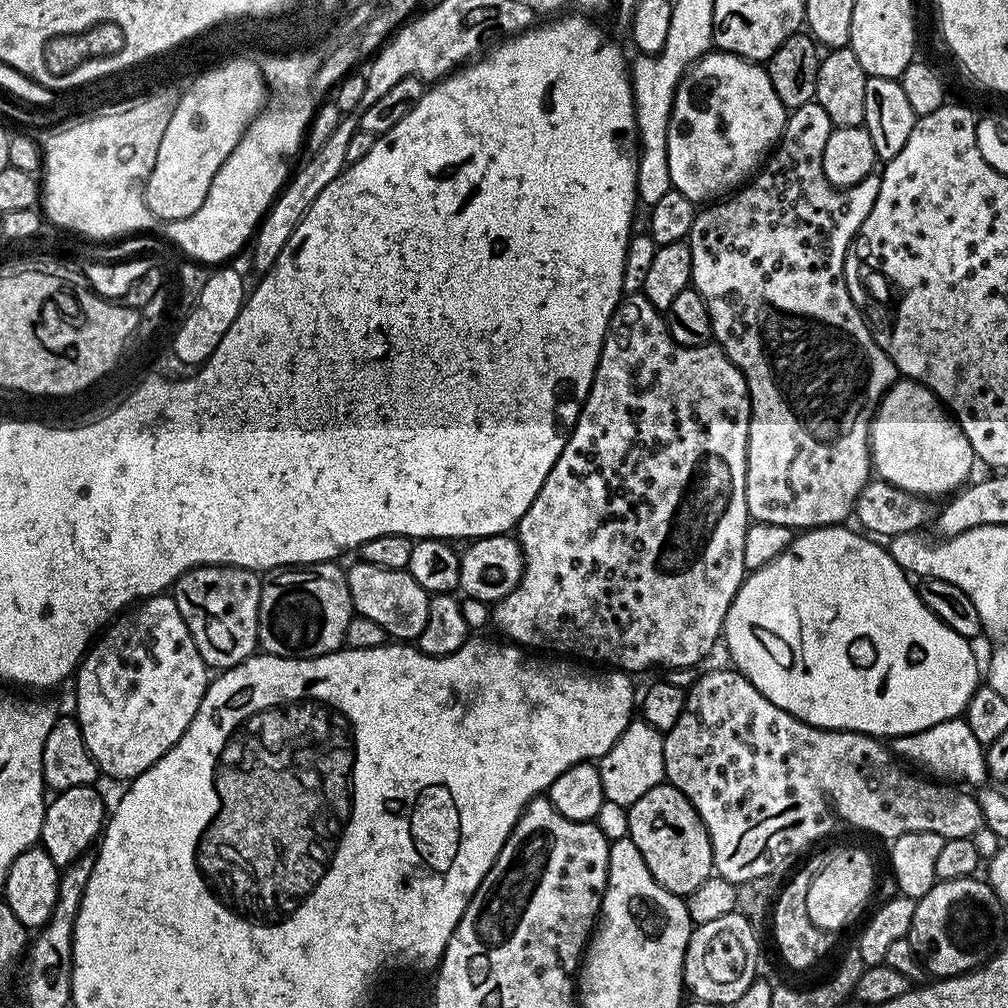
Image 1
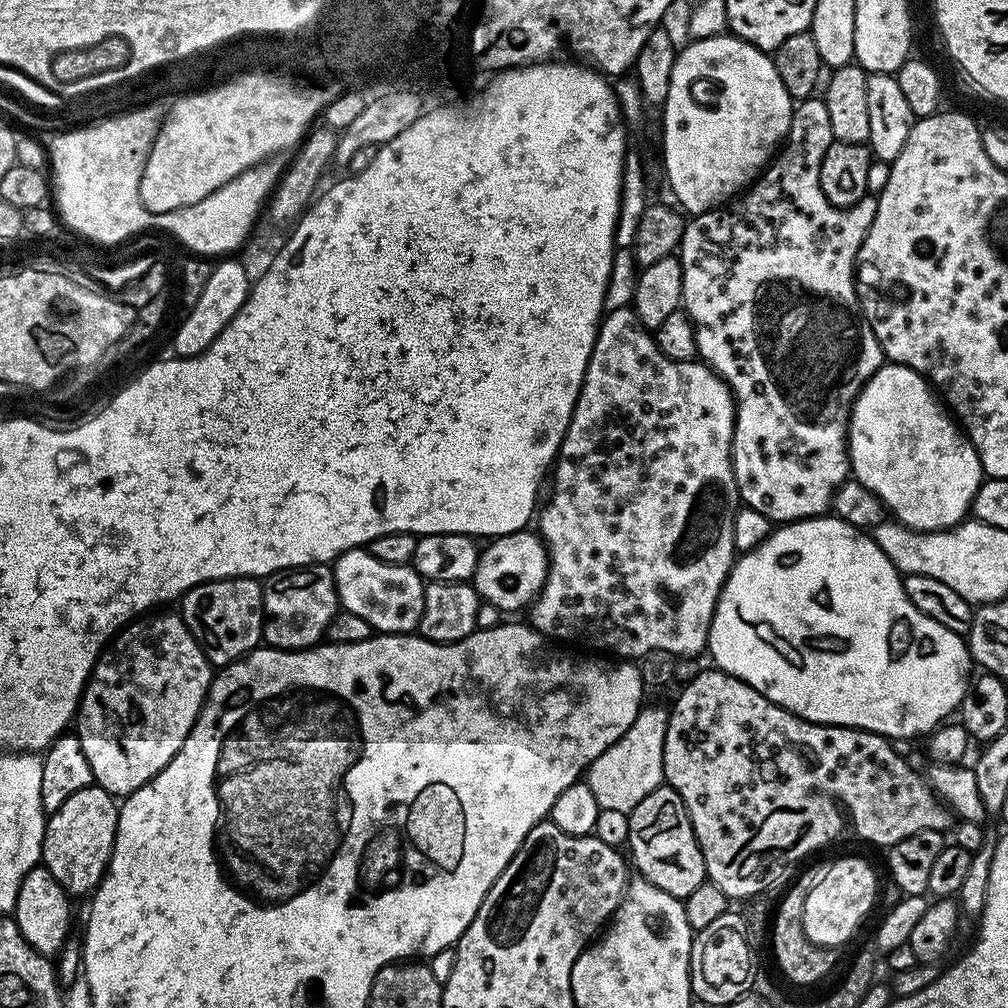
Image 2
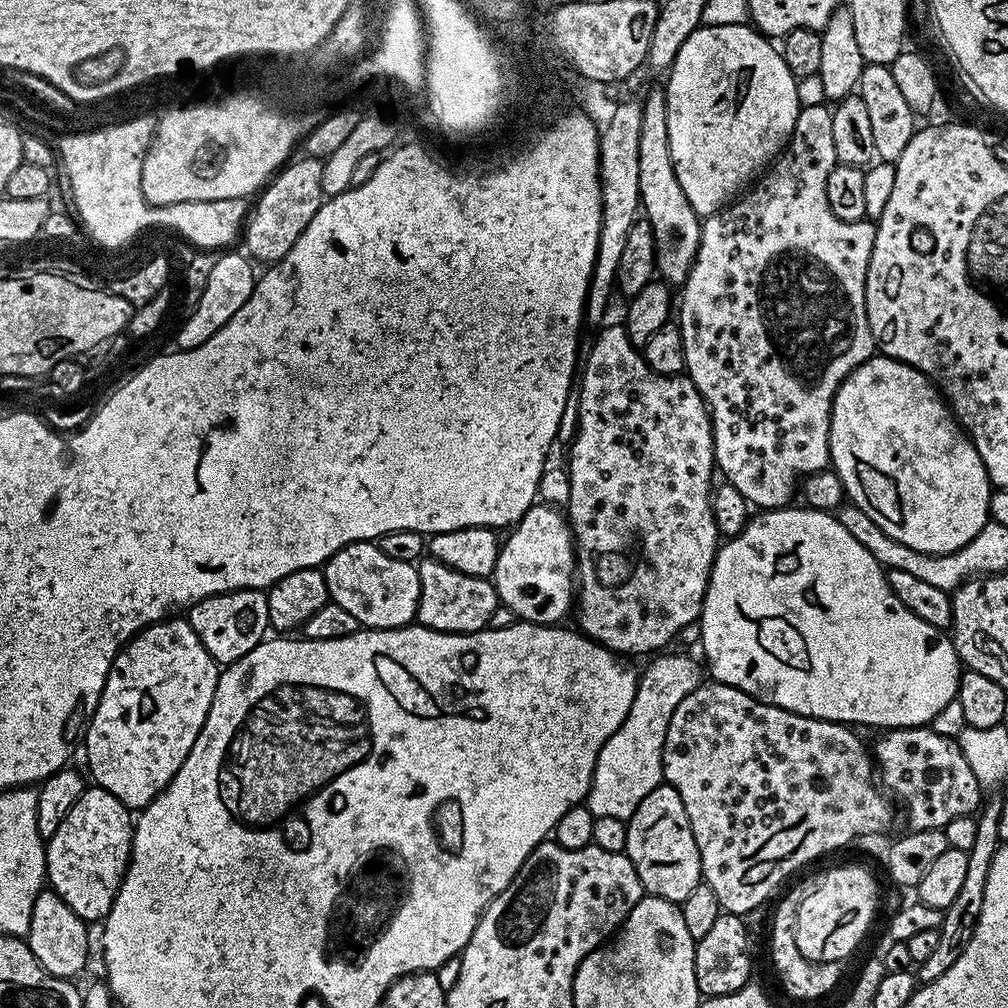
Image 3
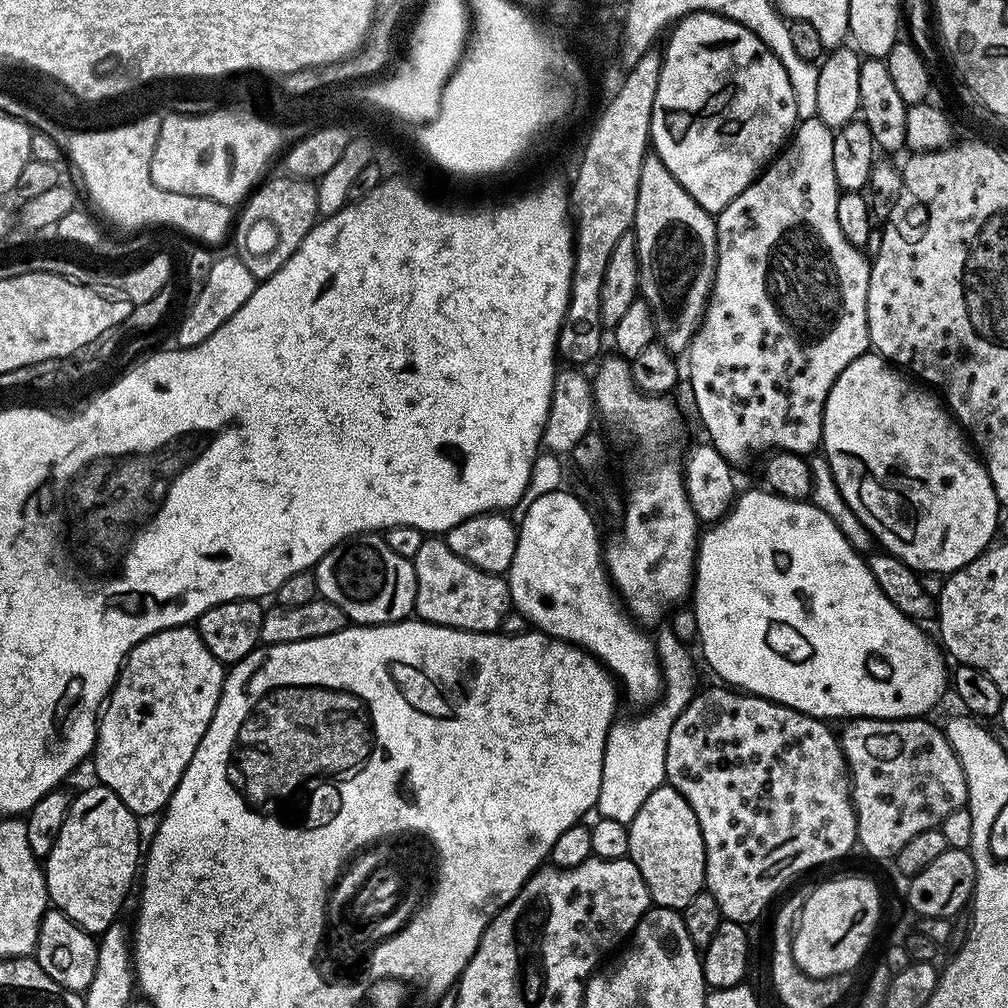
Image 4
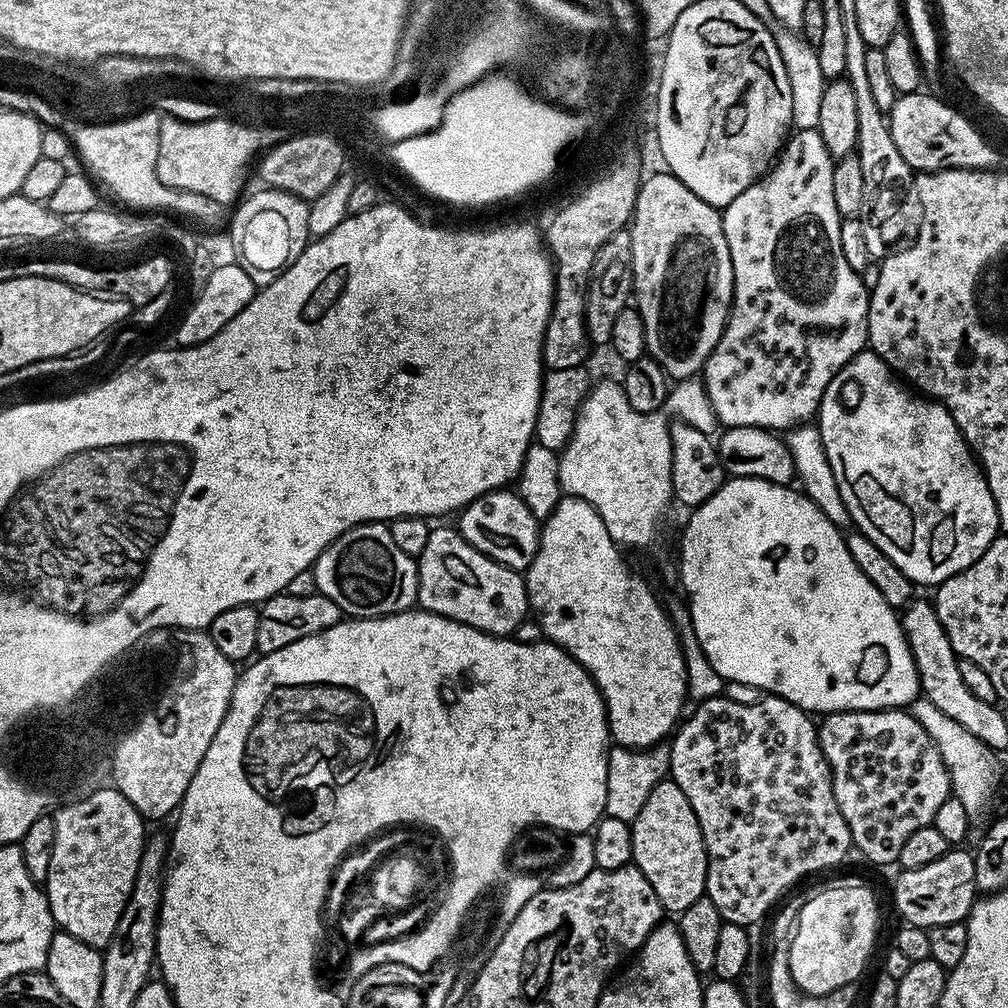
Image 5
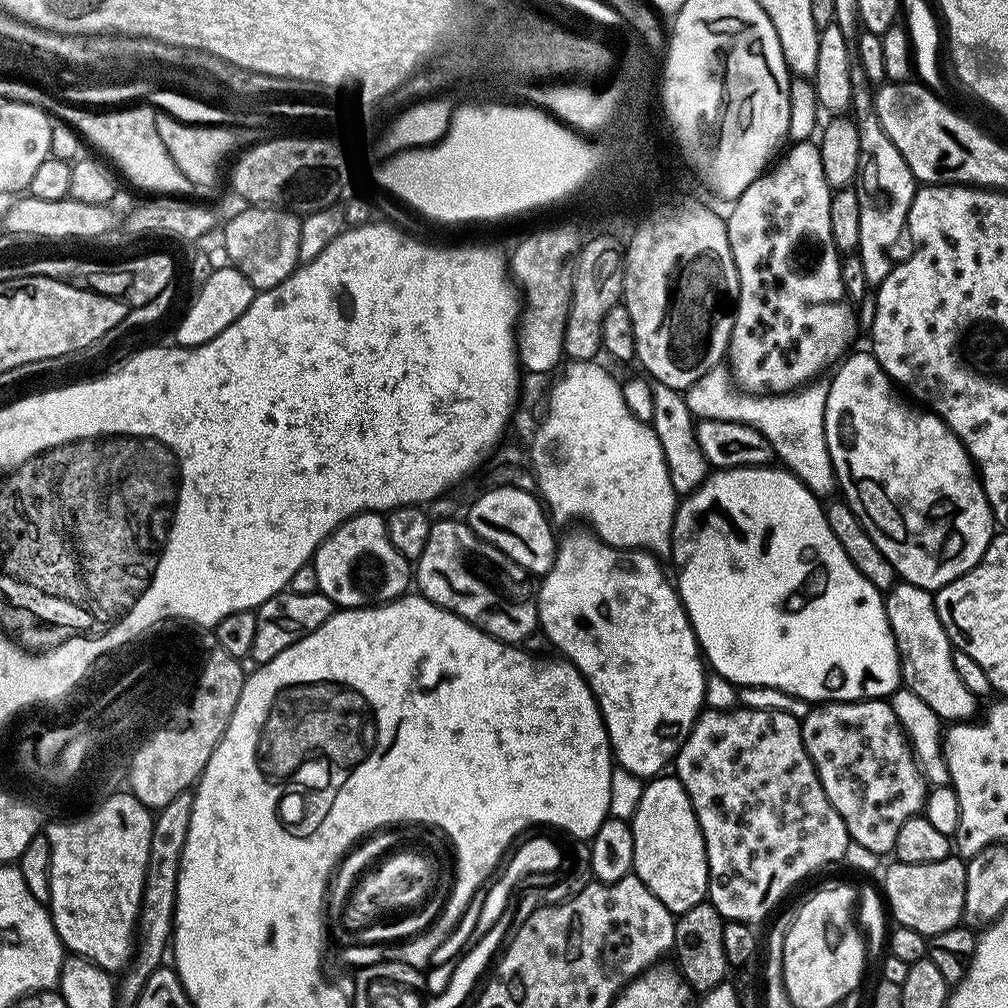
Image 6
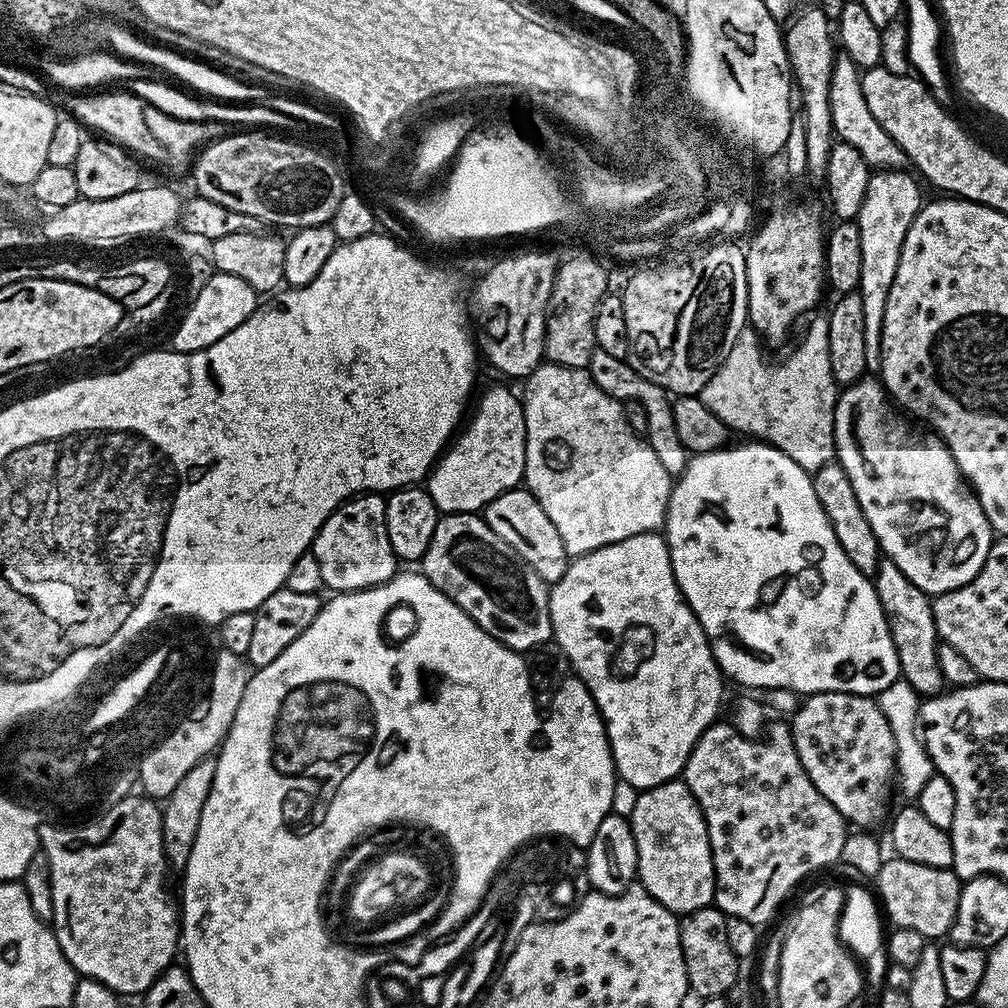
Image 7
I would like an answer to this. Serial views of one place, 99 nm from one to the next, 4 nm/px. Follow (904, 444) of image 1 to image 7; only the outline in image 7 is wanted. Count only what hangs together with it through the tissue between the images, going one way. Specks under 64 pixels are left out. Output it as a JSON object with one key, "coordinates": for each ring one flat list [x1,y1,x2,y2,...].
{"coordinates":[[865,375,853,384,847,385,836,398,836,409,834,410,832,442,836,446,835,459,842,466,842,470,846,470,846,478,850,478,850,486,854,486,854,494,858,494,858,506,862,506,862,514,866,514,866,522,870,522,870,530,874,530,874,538,878,538,881,553,896,563,898,570,902,570,902,574,906,574,906,578,910,578,910,582,914,582,914,586,918,586,924,592,929,594,949,592,955,588,966,586,975,578,978,570,982,570,982,566,986,562,986,554,994,539,994,533,982,510,980,499,977,498,972,485,965,480,943,440,927,431,924,431,925,433,915,432,906,421,900,420,899,415,901,416,901,413,894,407,893,401,884,391,883,383,875,375]]}

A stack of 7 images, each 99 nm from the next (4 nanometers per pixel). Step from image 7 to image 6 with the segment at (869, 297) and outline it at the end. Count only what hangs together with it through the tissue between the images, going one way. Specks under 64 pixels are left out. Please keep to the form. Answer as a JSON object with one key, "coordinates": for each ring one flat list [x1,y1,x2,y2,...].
{"coordinates":[[859,62,852,65,851,109,854,111,860,143,860,170,854,188,858,198,858,214,862,214,858,229,858,255,866,274,866,282,869,286,878,286,886,274,890,274,893,266,893,261,888,260,888,248,899,242,900,235,905,235,908,211,916,197,918,181,910,166,906,166,906,158,898,154,898,146,894,146,886,130,882,130,882,122,878,122,874,88]]}

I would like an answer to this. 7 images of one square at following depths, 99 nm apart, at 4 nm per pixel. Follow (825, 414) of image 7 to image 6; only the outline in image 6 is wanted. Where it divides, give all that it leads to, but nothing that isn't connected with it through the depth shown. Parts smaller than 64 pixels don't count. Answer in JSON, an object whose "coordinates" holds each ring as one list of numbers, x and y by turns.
{"coordinates":[[727,365,712,367,685,391,685,400,695,419,742,422,756,429,772,443,775,459,799,478,818,498,837,491,836,471,826,446,824,415,828,384,812,382,794,392,758,395,734,387]]}

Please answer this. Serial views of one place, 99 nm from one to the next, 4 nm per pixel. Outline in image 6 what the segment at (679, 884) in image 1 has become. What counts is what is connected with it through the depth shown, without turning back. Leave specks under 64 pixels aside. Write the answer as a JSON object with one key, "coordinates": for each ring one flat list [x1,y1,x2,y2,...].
{"coordinates":[[661,774,645,783,638,810,633,814,630,823,634,838,632,872,652,891,654,898,658,898,658,902,662,902,662,906,666,906,666,910,673,914,690,910,690,906,705,903,708,894,706,846,702,830,698,826,698,818,694,814,694,806,675,774]]}

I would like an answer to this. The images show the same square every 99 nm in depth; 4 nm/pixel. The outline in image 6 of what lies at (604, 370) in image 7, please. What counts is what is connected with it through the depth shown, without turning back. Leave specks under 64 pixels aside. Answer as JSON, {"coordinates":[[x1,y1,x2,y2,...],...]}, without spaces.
{"coordinates":[[653,383,651,389,654,398,654,414,650,423,662,446,670,482,674,486,677,497,683,498,704,484,704,480,710,474,710,466,706,462,706,454,702,454,702,450,698,450,696,423,690,407,687,406,685,393,665,384,657,383]]}

